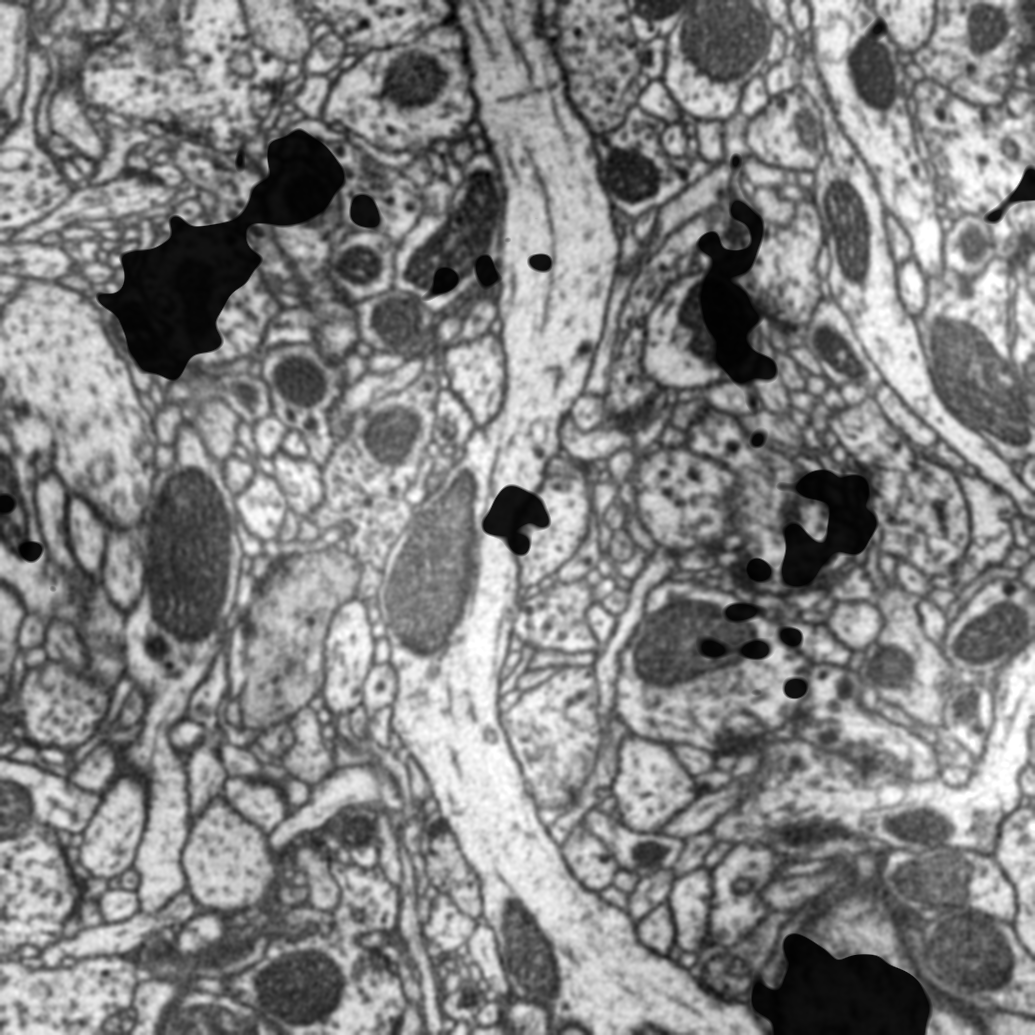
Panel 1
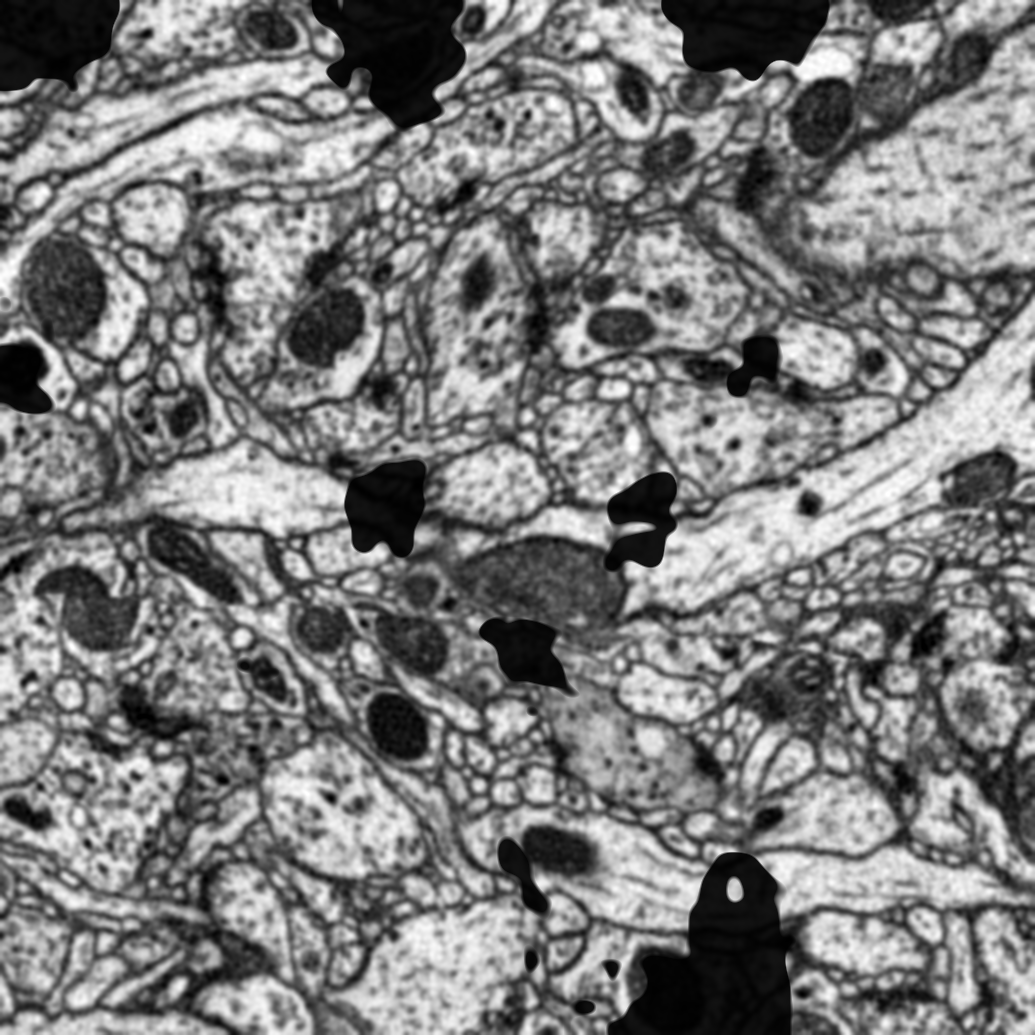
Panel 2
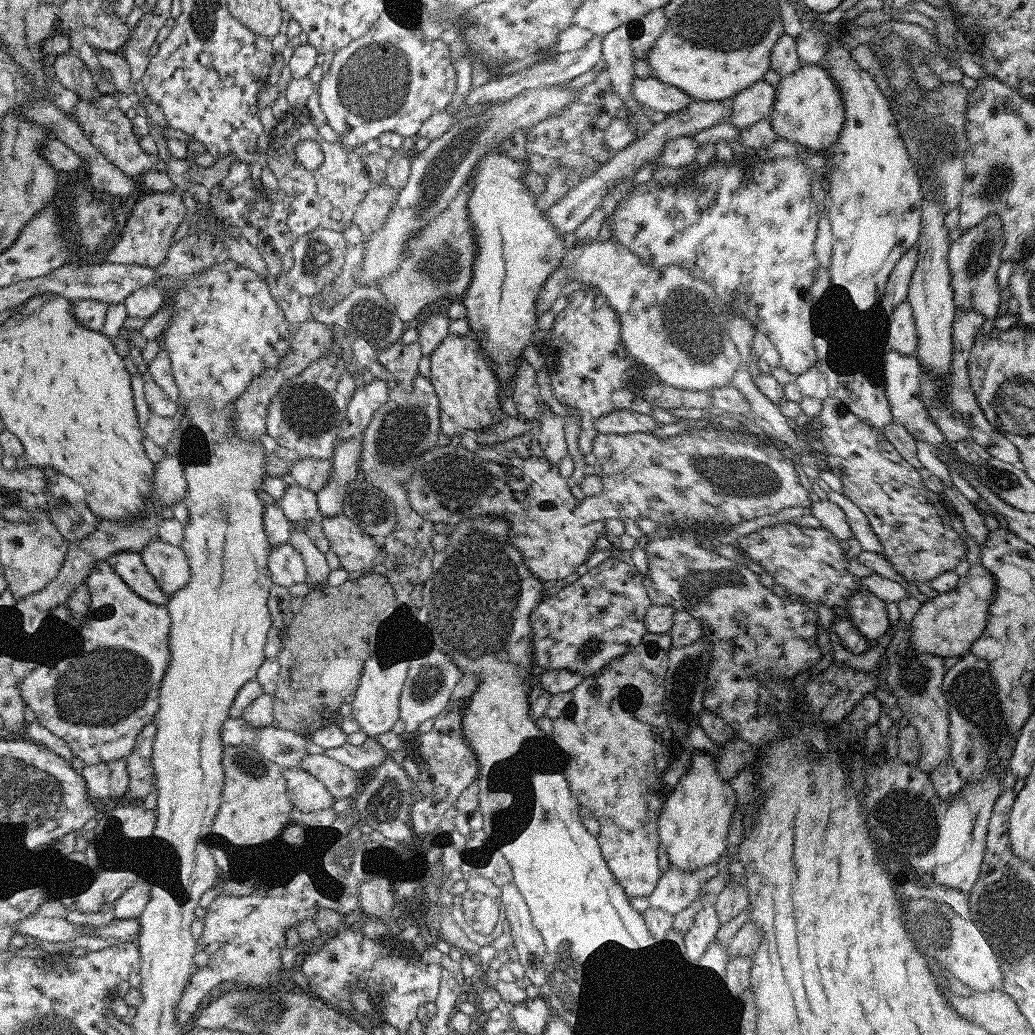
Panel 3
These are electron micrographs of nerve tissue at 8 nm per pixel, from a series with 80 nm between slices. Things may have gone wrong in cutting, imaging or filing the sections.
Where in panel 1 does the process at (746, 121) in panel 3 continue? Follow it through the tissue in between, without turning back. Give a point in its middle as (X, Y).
(755, 95)

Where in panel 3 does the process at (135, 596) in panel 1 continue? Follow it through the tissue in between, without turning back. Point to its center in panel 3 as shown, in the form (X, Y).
(169, 565)

